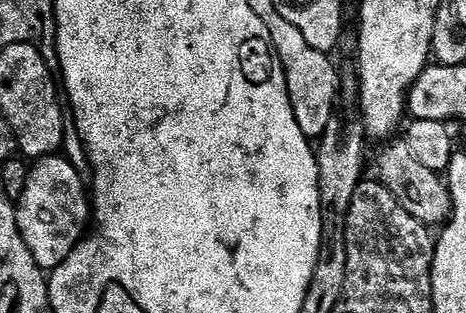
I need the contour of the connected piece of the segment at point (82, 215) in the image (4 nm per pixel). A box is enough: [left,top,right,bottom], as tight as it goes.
[16,156,92,272]

